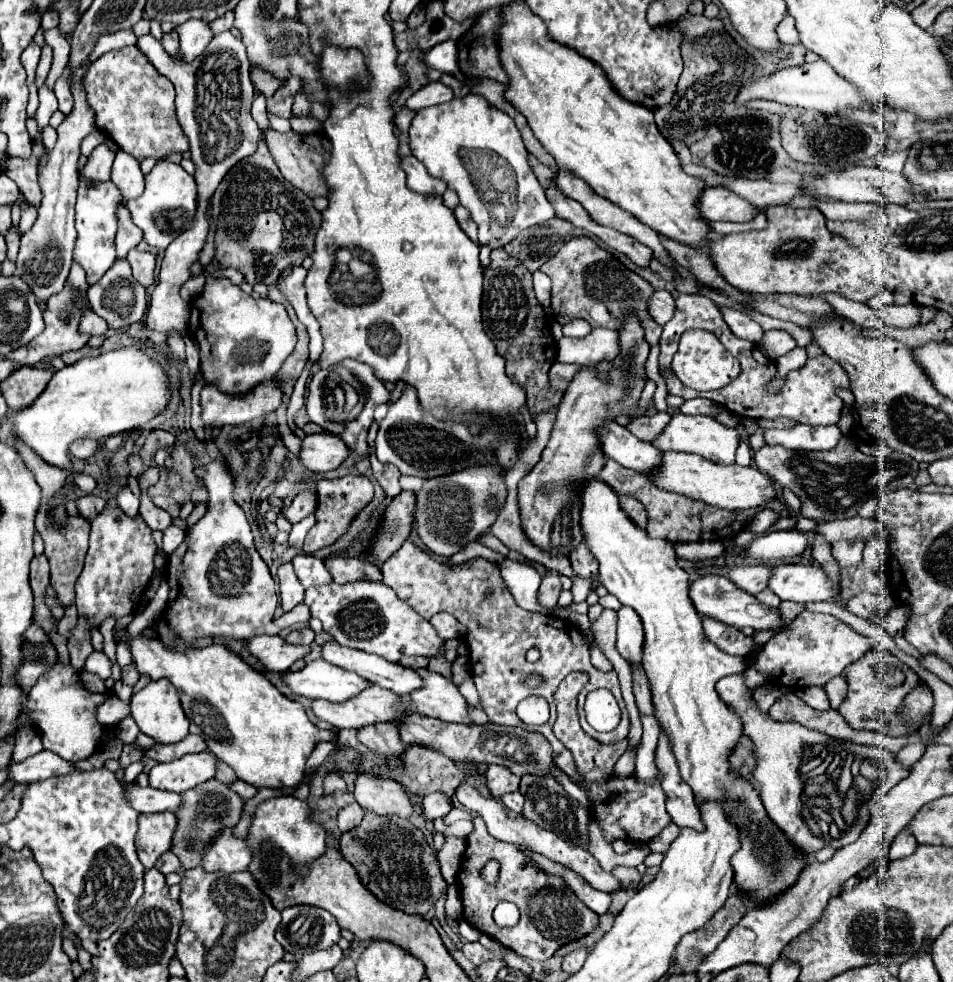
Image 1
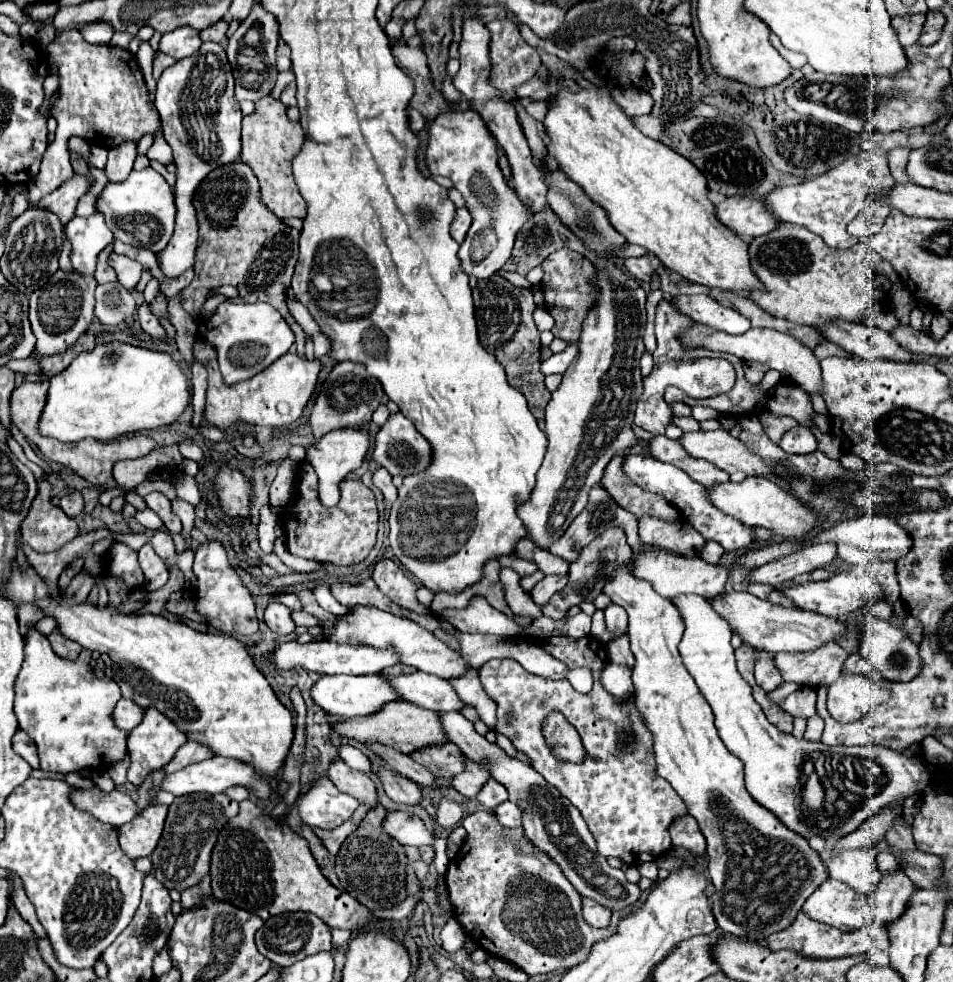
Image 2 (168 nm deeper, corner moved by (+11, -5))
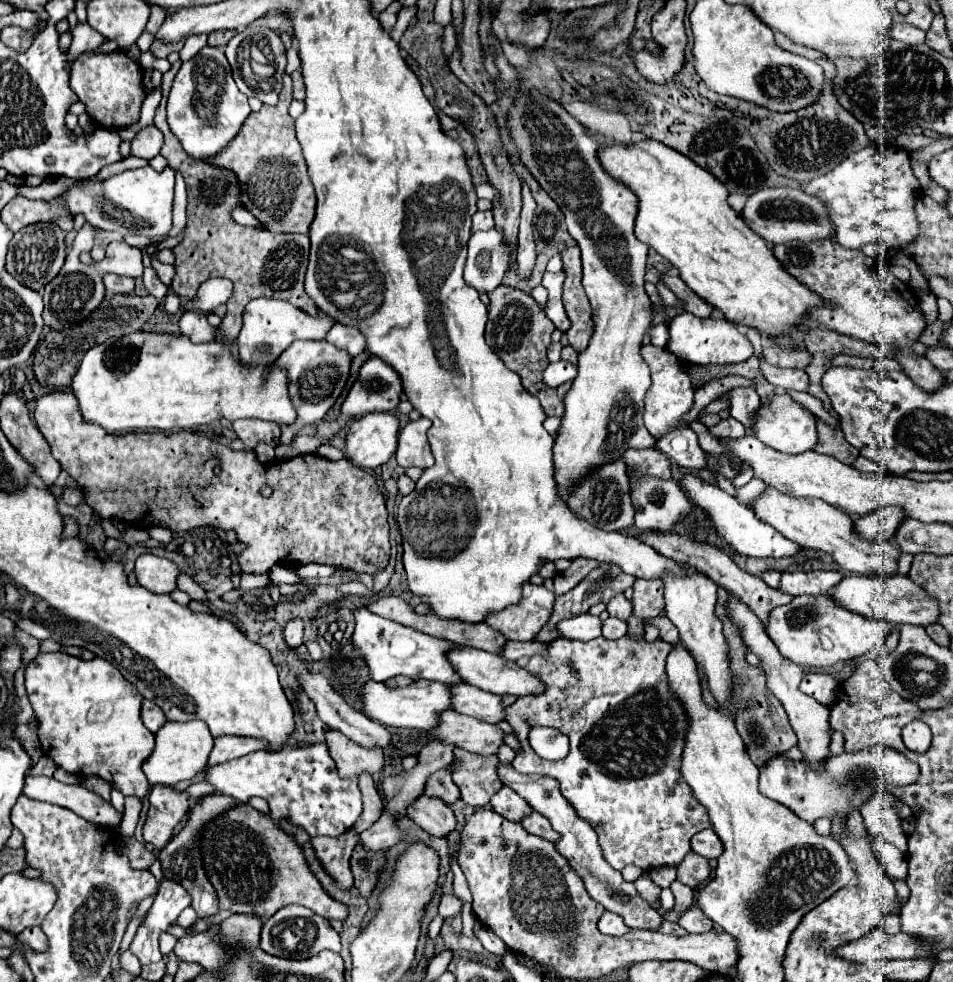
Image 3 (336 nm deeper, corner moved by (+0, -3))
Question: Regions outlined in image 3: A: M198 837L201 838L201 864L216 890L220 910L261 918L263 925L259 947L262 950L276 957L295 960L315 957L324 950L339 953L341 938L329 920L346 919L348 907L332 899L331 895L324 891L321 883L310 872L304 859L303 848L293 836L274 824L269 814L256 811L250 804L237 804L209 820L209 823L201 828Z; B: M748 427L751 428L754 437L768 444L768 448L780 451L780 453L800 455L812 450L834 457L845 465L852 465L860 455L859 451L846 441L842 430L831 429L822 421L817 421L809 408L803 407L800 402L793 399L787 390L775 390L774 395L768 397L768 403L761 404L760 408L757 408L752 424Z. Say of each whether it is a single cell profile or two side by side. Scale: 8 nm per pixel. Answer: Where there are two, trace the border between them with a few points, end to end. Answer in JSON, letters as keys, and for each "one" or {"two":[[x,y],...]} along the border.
{"A":{"two":[[263,920],[279,908],[292,903],[306,906],[328,920]]},"B":{"two":[[817,421],[817,441],[811,449]]}}

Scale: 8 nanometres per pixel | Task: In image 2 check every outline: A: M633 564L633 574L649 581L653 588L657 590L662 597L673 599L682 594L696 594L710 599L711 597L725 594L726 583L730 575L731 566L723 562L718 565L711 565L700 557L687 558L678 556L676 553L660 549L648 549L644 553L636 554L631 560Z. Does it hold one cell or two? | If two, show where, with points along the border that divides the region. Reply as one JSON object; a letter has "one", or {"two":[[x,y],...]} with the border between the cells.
{"A":"one"}

